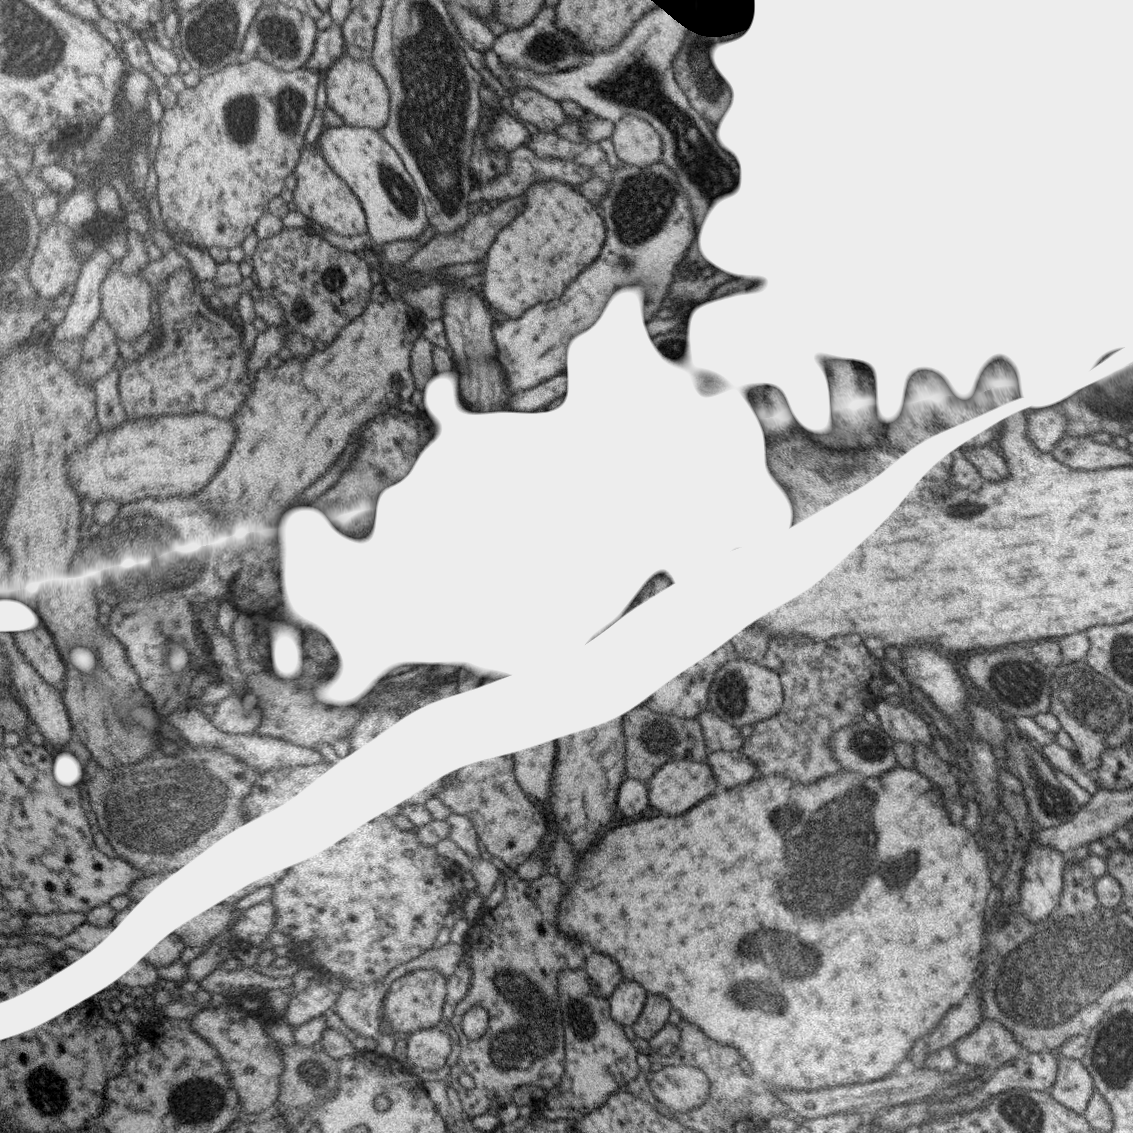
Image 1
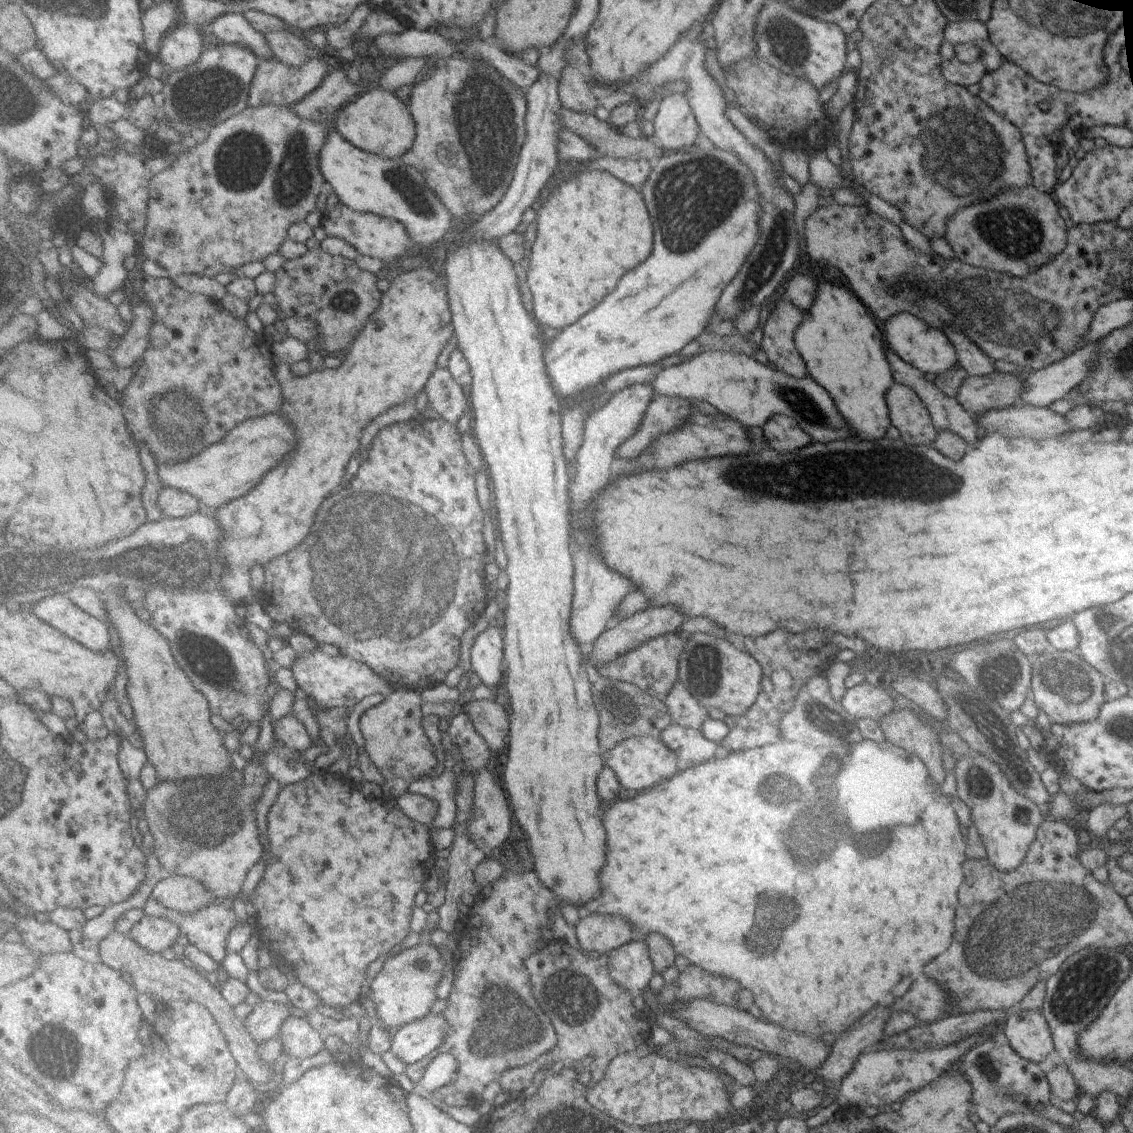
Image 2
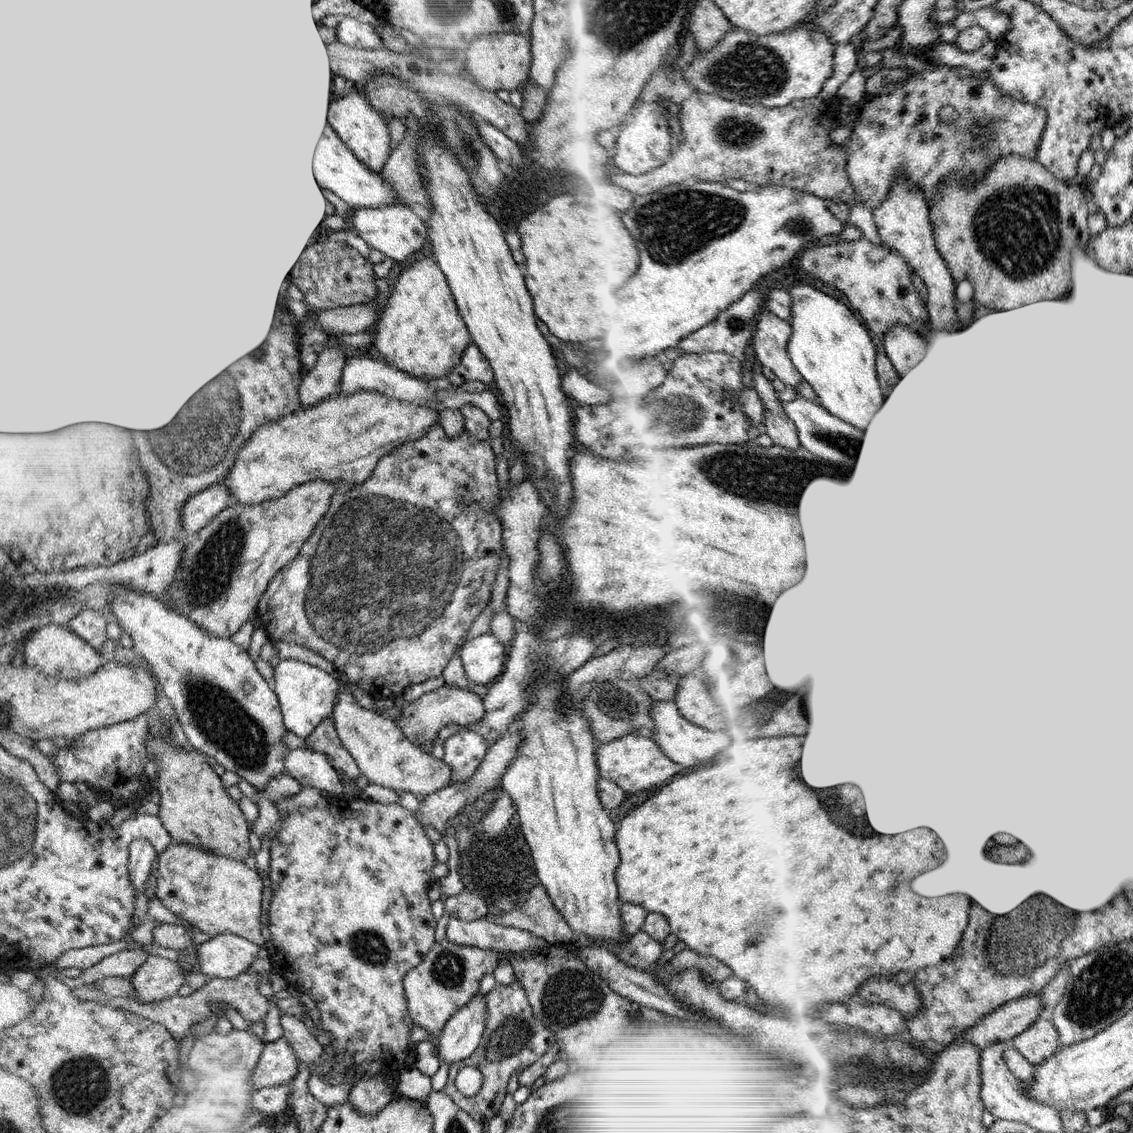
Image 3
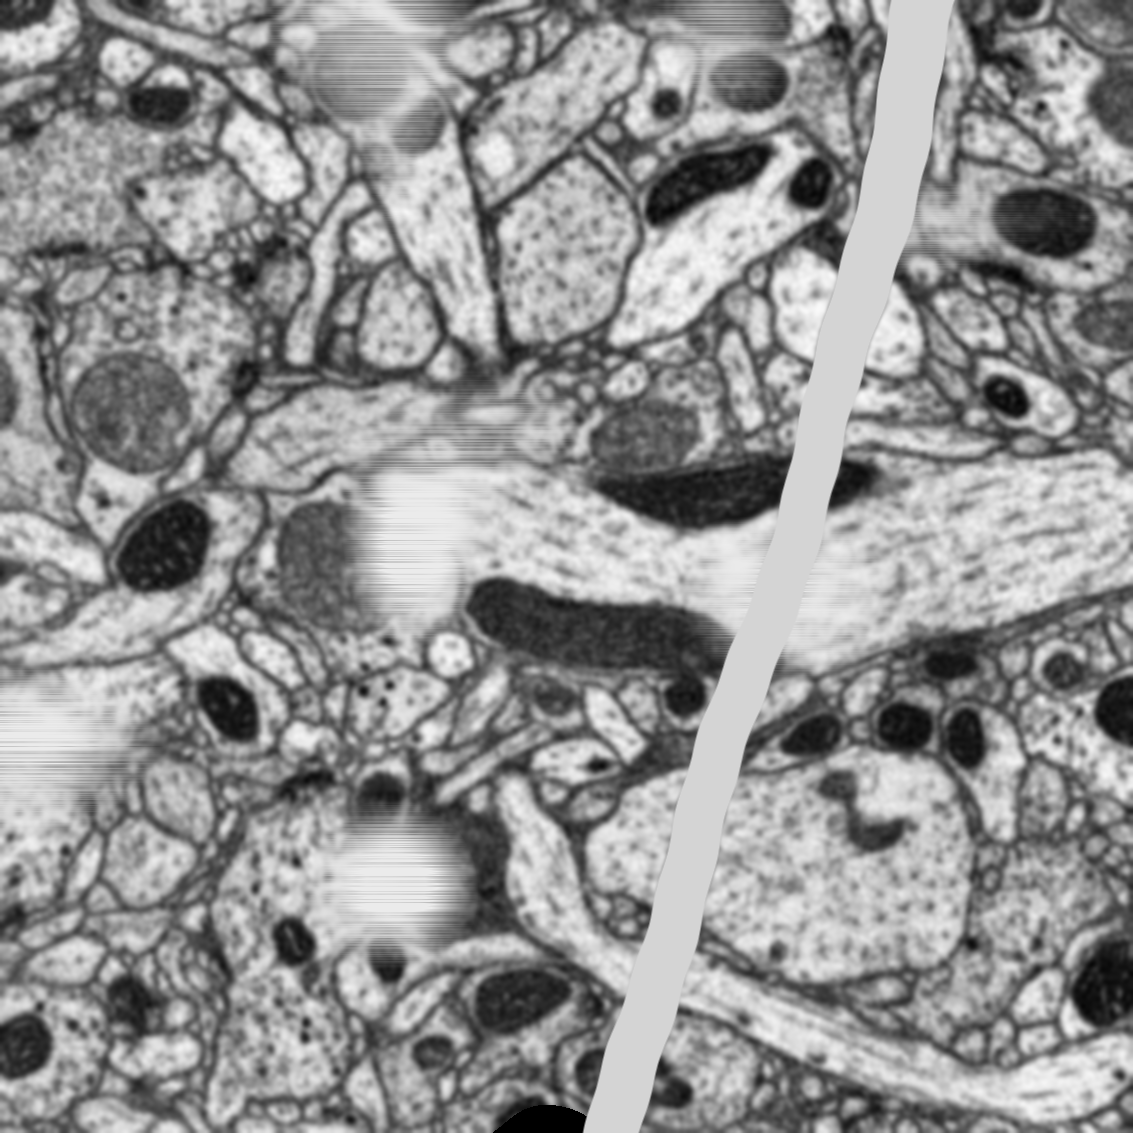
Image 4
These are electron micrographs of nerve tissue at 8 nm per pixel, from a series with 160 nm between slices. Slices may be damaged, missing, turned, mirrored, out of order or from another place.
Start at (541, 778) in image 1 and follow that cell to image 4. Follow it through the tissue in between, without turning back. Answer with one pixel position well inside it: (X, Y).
(384, 707)

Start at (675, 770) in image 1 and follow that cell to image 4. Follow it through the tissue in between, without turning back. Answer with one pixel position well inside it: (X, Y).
(578, 760)

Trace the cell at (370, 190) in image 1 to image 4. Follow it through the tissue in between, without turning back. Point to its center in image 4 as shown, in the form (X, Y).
(259, 150)

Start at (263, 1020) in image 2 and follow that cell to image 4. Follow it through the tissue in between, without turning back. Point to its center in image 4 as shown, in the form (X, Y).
(158, 1057)

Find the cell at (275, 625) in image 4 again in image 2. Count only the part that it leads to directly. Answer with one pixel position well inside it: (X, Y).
(398, 747)

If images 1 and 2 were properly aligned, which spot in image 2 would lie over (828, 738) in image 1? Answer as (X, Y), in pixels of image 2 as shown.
(807, 721)

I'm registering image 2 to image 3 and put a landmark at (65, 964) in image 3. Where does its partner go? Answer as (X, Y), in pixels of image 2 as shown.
(50, 926)

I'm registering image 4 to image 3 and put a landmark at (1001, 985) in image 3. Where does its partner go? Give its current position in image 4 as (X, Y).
(996, 985)

